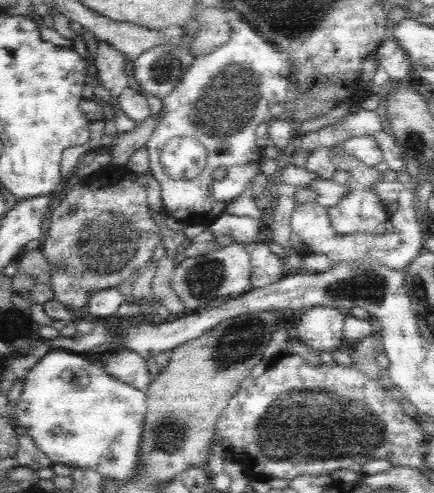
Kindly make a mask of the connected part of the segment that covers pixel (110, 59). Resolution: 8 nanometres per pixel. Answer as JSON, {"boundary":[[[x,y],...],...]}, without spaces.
{"boundary":[[[98,41],[96,57],[91,60],[92,65],[98,70],[99,80],[105,90],[110,92],[110,98],[114,103],[120,101],[120,95],[128,87],[128,77],[125,70],[125,58],[116,49],[113,49],[108,42]]]}

